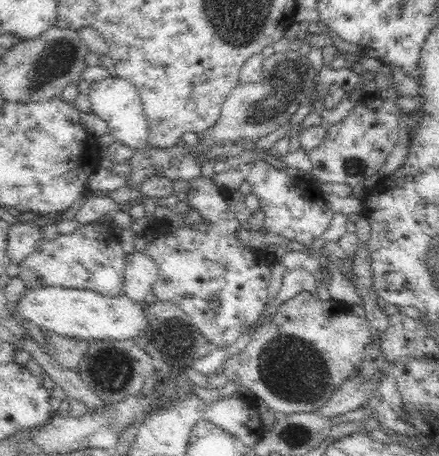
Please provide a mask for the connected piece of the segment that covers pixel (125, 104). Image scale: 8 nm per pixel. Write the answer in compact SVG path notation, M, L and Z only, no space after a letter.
M119 77L104 78L101 82L91 84L87 96L91 103L90 112L97 114L99 118L107 122L107 130L115 141L122 141L125 146L134 150L148 146L149 127L147 126L147 117L143 110L139 92L132 82Z

